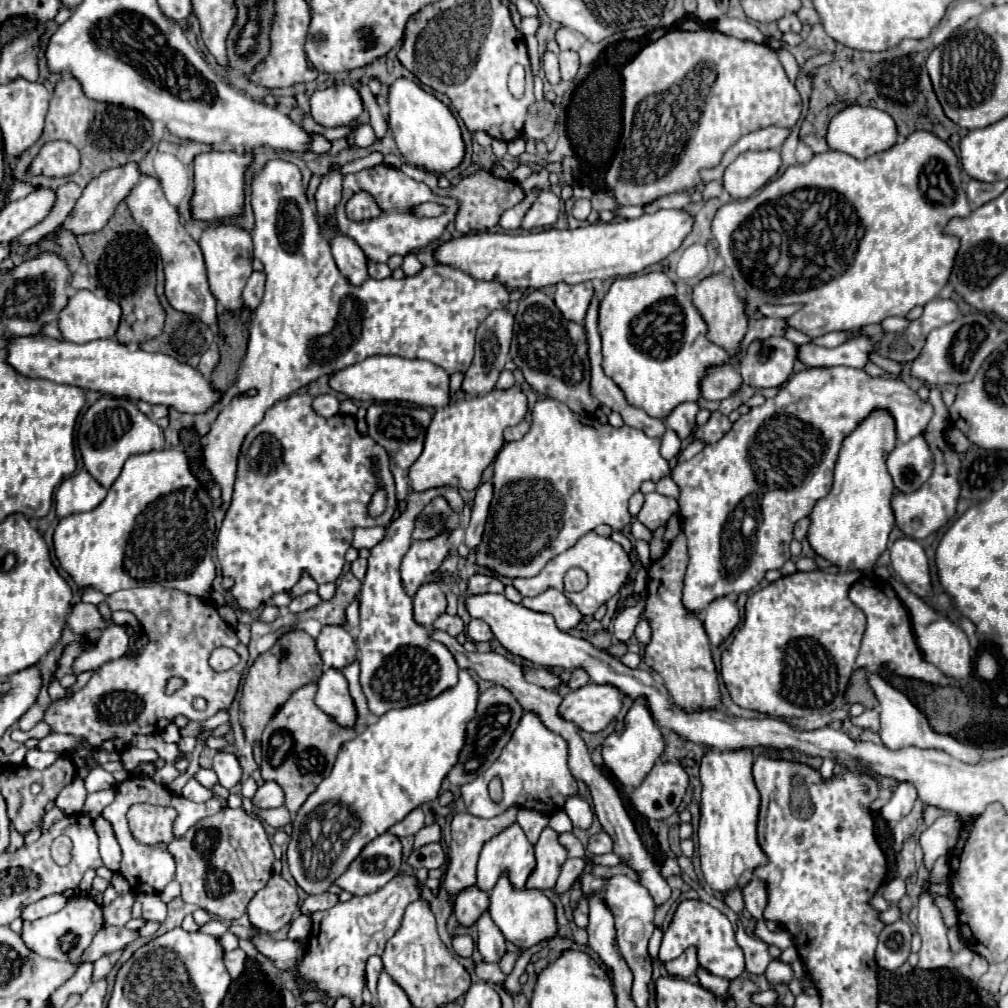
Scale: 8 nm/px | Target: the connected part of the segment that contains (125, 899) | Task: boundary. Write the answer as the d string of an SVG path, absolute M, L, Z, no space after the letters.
M128 892L124 896L118 896L112 904L104 906L104 924L106 926L124 926L132 919L132 907L136 896L133 892Z

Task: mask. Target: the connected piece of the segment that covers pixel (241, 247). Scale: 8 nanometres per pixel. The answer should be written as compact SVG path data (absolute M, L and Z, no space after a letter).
M216 226L206 228L200 238L200 248L206 260L208 268L208 284L218 300L218 304L228 310L240 310L242 308L242 290L246 286L248 276L252 274L252 236L246 230L240 230L236 226Z

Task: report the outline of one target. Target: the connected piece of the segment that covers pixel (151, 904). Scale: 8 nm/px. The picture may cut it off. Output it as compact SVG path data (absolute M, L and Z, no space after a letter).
M138 894L142 902L142 920L144 922L164 922L166 920L166 904L160 902L154 894Z

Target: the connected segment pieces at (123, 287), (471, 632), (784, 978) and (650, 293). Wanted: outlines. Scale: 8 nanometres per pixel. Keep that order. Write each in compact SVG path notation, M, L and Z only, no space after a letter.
M120 202L108 226L100 234L84 234L76 238L98 288L106 292L122 308L122 318L116 330L120 344L132 346L152 340L164 328L164 310L156 298L156 252L148 234L134 222L126 202Z
M472 620L468 624L468 636L474 642L488 642L492 638L492 630L490 630L490 626L484 620Z
M772 960L768 964L766 970L766 980L770 982L770 986L778 986L778 984L790 984L794 978L794 970L790 964L780 962L780 960Z
M664 272L616 278L598 310L604 356L602 368L624 392L630 406L642 408L654 418L666 418L676 406L700 398L700 382L708 368L740 362L754 340L784 336L788 318L798 310L800 306L760 306L758 312L762 318L750 318L748 332L740 342L738 352L730 356L722 346L716 346L706 338L708 326L702 314L686 294L676 292L674 282Z

